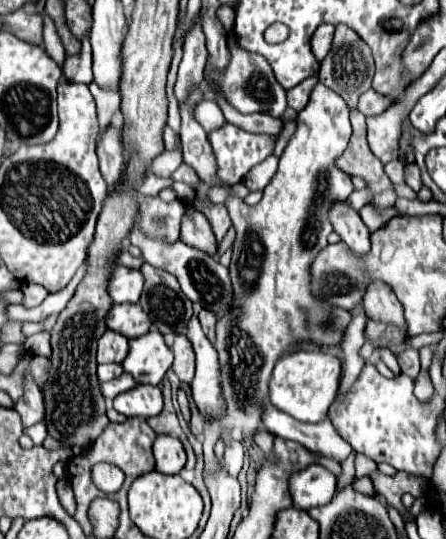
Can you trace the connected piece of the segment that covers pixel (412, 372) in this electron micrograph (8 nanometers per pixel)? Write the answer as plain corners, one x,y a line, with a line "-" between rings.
405,349
397,359
401,365
401,373
413,379
419,375
419,351
417,349

